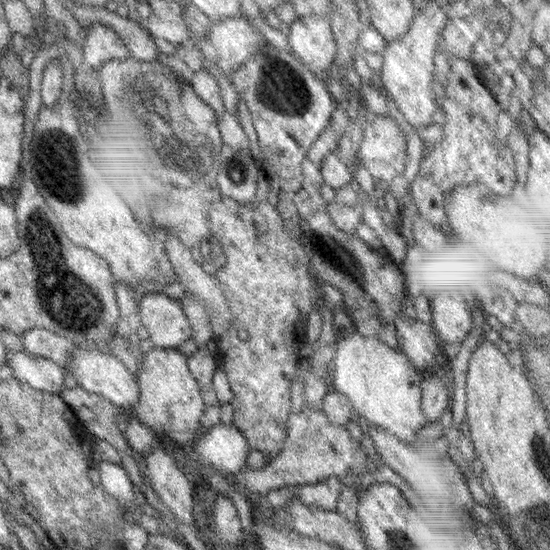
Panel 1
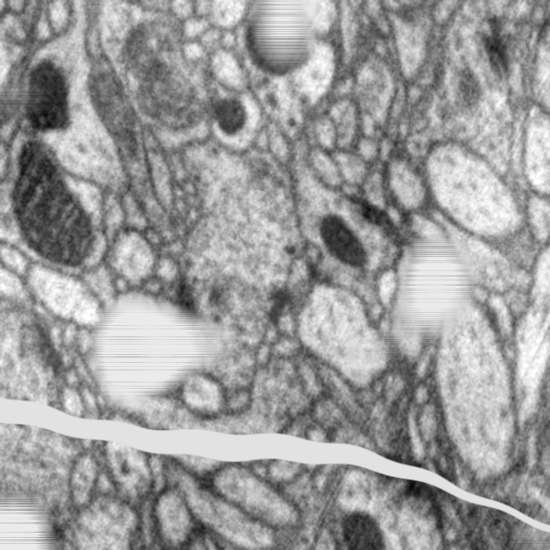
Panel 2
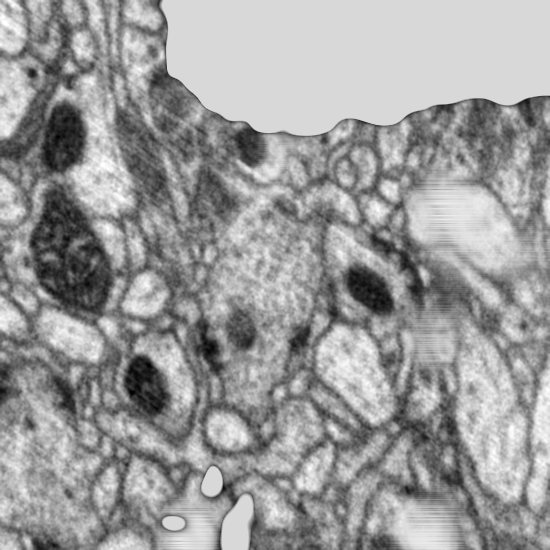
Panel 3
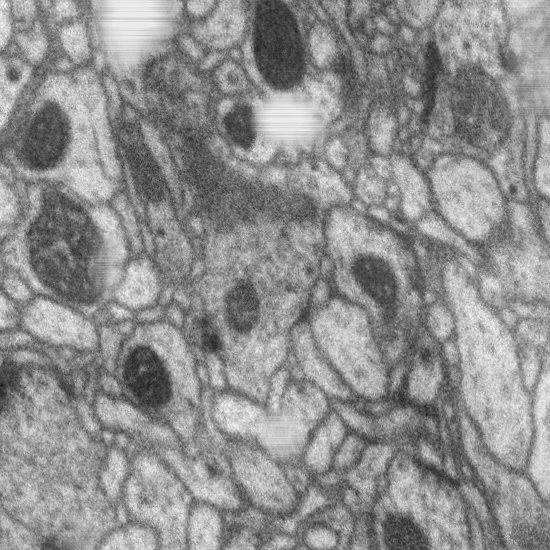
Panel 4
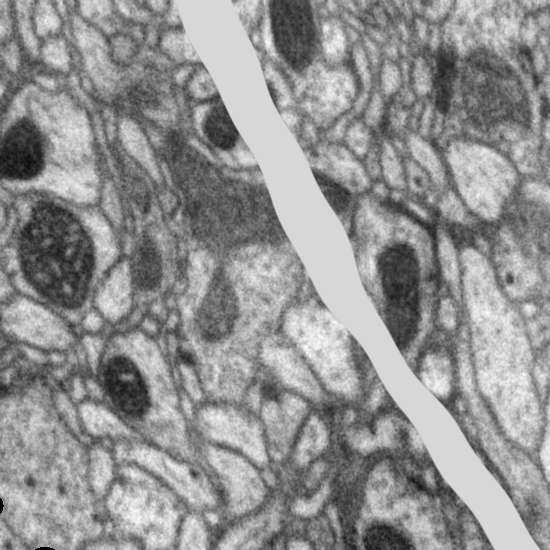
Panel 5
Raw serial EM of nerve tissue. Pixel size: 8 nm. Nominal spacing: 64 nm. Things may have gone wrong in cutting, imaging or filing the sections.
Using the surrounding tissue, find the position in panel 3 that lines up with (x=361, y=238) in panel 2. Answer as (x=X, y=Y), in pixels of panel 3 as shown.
(x=383, y=280)

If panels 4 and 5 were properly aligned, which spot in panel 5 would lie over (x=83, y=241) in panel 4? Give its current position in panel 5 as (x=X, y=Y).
(x=72, y=247)

